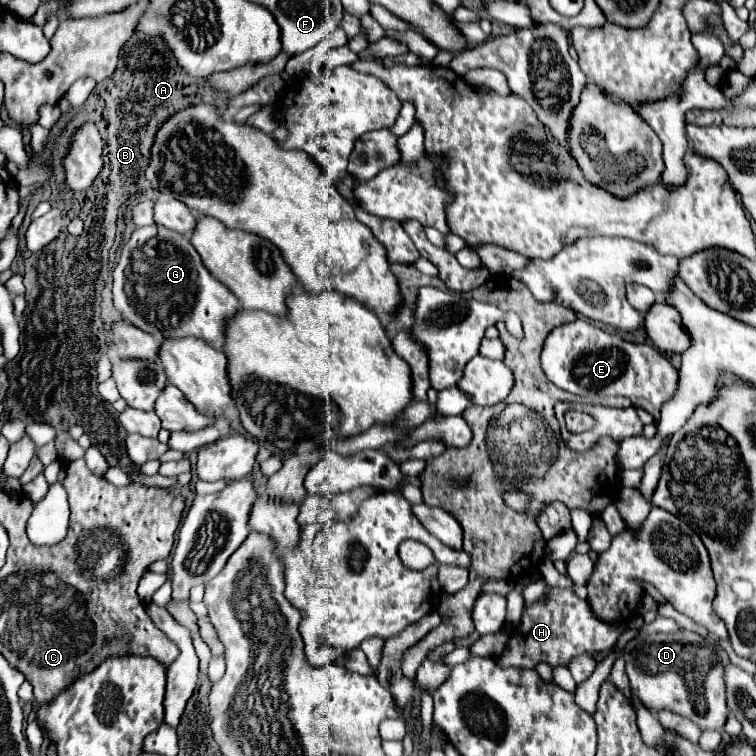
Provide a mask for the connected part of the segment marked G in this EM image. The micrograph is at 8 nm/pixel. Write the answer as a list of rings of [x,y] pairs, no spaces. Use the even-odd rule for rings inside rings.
[[[157,224],[135,228],[129,242],[123,246],[119,264],[113,270],[113,302],[123,320],[153,334],[157,340],[195,336],[207,340],[217,350],[223,346],[225,320],[239,310],[239,300],[227,290],[227,286],[223,286],[211,276],[211,272],[207,272],[189,238]]]

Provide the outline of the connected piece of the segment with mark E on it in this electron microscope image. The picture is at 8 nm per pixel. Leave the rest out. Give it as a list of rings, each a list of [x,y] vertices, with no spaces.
[[[585,318],[563,324],[547,336],[541,352],[541,368],[555,386],[571,394],[625,396],[635,408],[649,412],[655,424],[659,424],[659,408],[675,396],[675,388],[679,386],[679,370],[657,348],[627,342],[617,334],[589,324]]]

